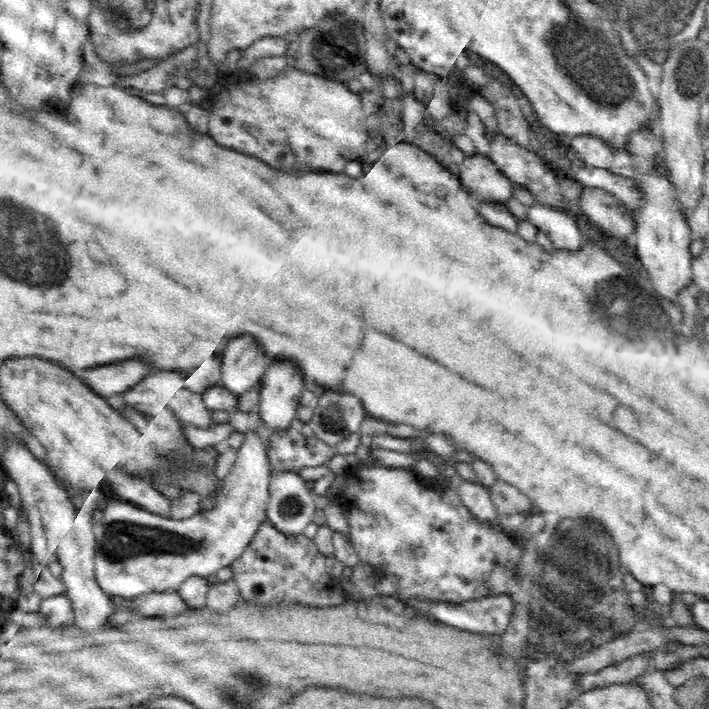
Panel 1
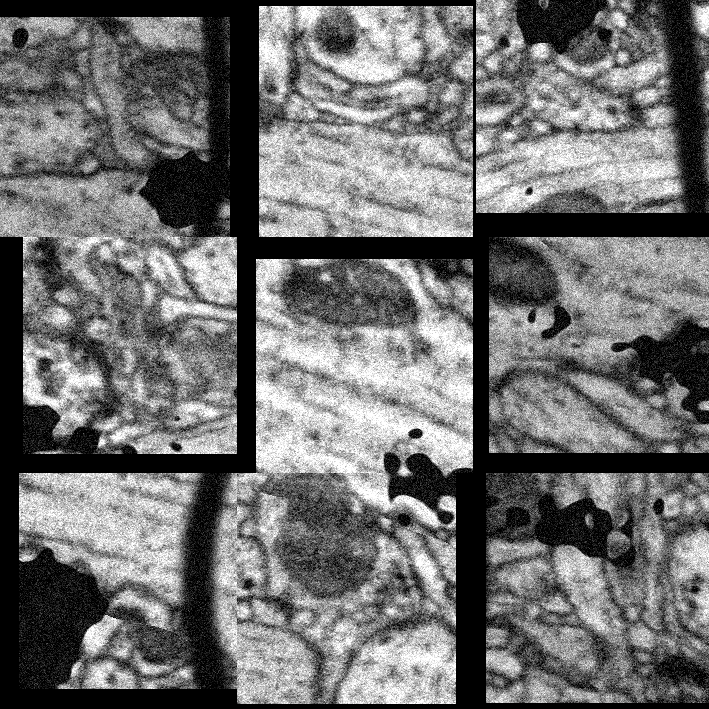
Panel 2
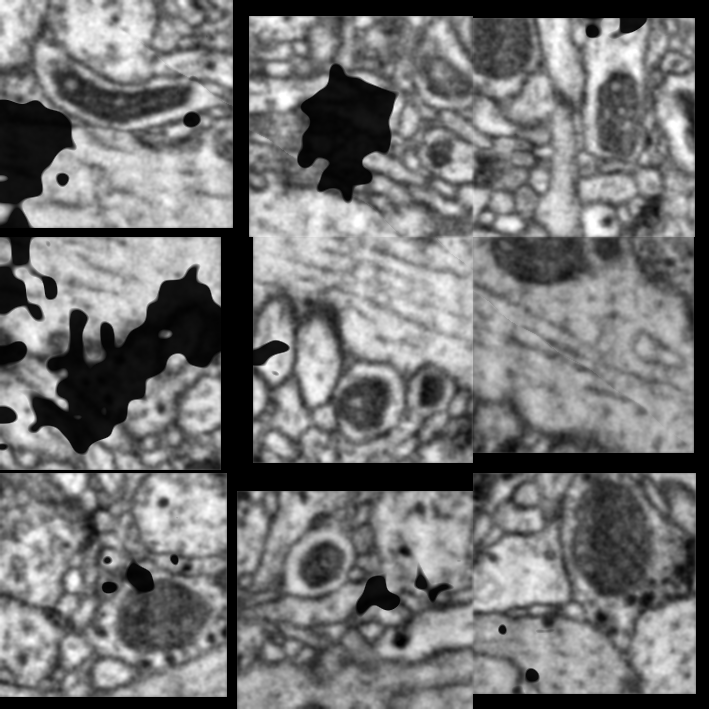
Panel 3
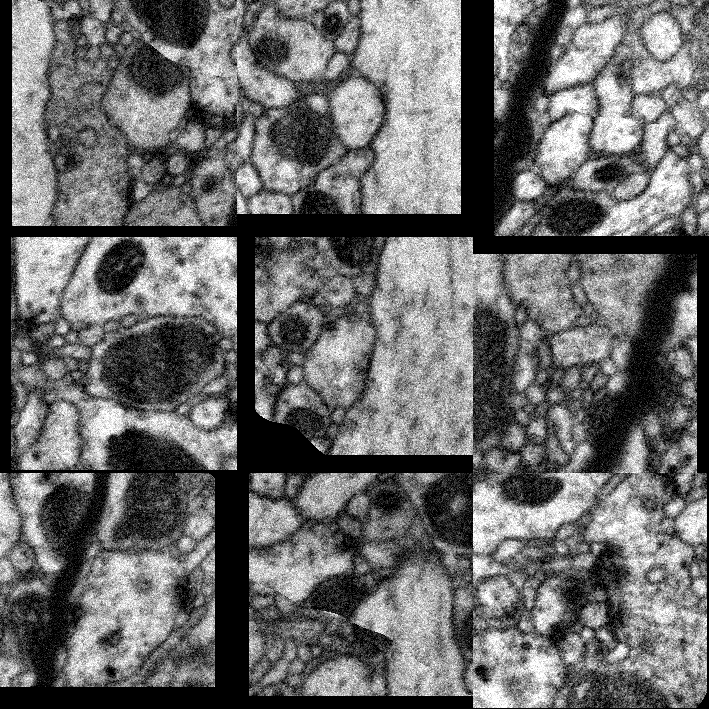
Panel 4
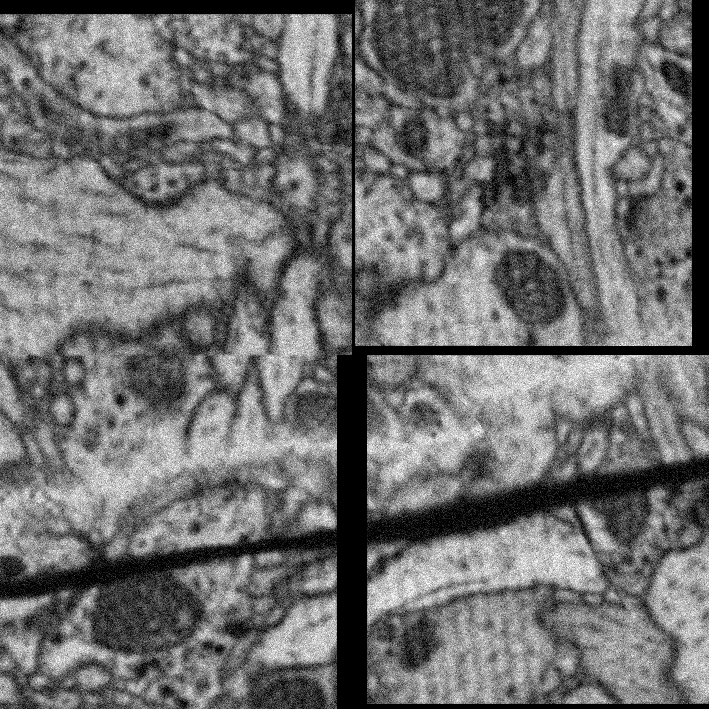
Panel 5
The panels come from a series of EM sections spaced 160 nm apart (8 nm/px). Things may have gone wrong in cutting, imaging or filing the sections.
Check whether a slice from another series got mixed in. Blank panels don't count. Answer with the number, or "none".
4

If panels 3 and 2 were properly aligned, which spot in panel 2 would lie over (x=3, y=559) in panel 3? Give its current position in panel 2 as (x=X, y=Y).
(x=39, y=309)

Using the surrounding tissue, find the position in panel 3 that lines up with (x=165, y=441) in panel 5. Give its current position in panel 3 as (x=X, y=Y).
(x=178, y=403)

